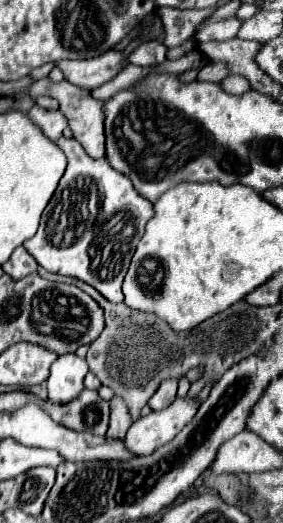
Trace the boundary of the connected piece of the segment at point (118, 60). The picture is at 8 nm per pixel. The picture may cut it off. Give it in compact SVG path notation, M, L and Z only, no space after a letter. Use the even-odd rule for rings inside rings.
M109 51L85 61L57 61L55 63L55 67L63 71L63 79L81 89L95 89L107 83L125 65L127 65L127 59L123 57L121 51Z

